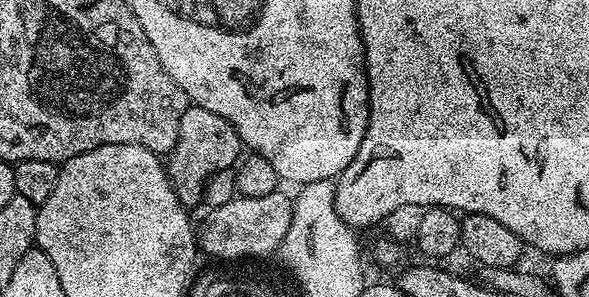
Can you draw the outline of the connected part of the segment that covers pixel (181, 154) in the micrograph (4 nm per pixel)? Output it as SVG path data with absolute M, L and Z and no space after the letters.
M189 105L182 116L182 124L178 124L178 140L166 158L168 179L178 200L186 208L199 207L204 200L206 180L214 176L214 172L233 169L241 157L242 143L236 129L222 120L222 116L214 116L214 112L206 112L206 108L201 106Z

